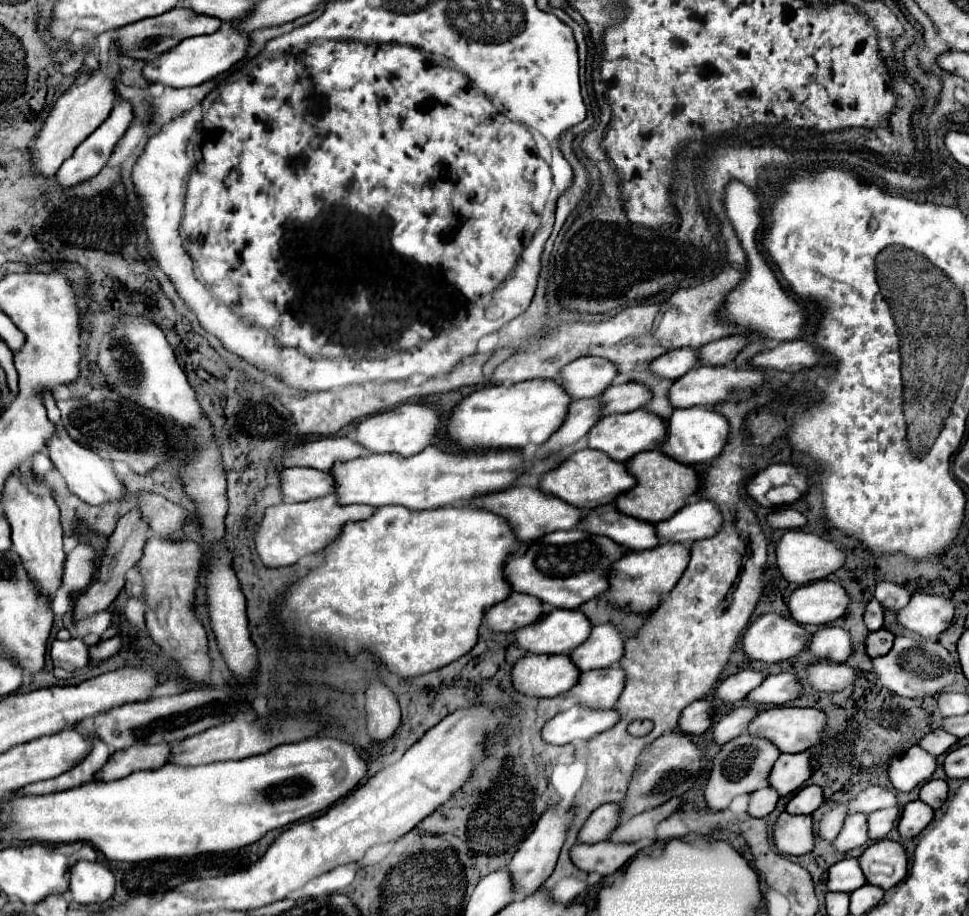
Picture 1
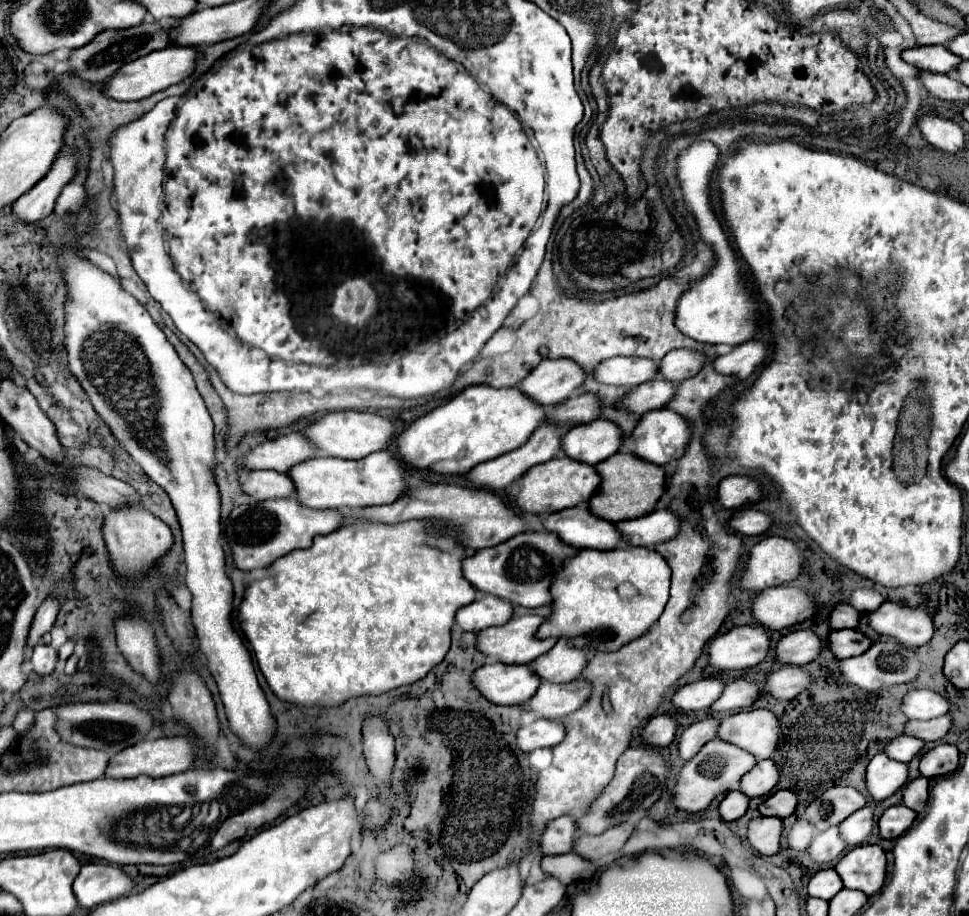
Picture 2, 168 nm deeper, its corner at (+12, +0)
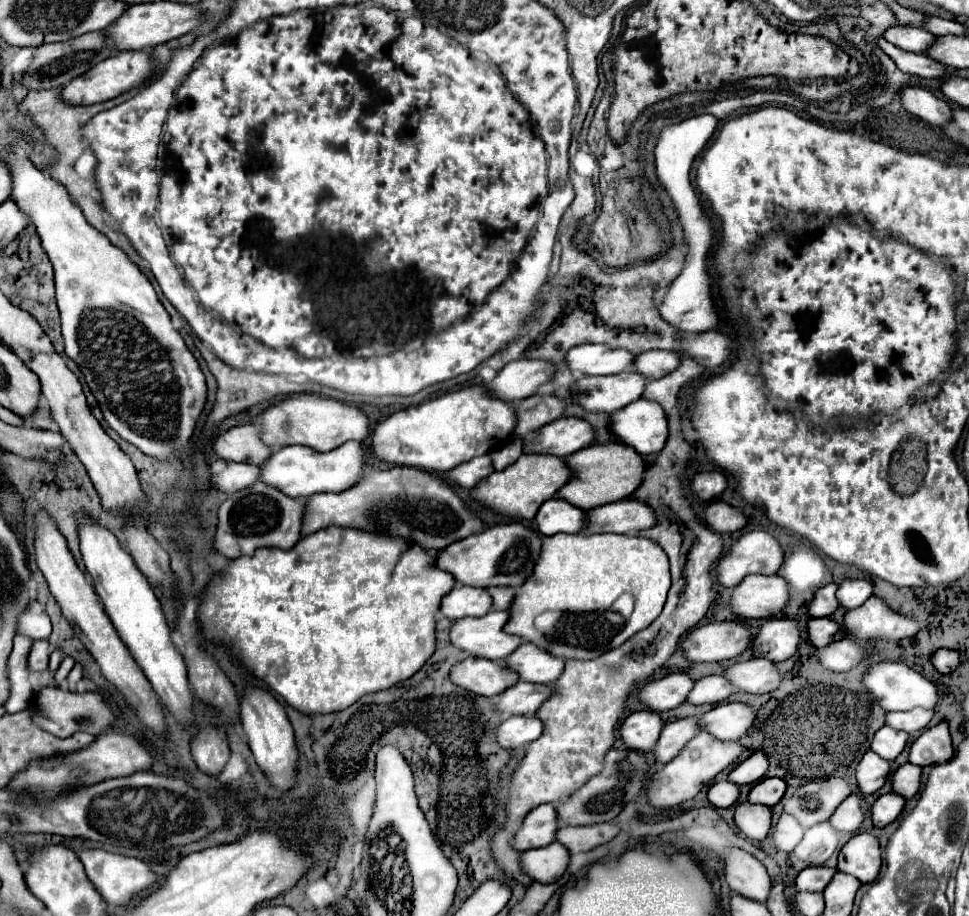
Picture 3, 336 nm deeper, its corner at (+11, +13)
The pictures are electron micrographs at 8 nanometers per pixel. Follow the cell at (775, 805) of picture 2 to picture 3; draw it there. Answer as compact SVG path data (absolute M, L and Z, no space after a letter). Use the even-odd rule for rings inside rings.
M766 777L766 779L758 781L758 783L750 789L748 801L750 801L750 803L760 803L760 805L772 807L772 805L776 805L776 803L782 799L784 791L786 791L786 783L784 783L782 779L778 779L778 777L772 777L772 779Z

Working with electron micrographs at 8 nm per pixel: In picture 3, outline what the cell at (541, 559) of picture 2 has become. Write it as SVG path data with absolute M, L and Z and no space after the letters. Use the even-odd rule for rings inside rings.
M522 523L494 525L442 549L434 565L442 571L448 571L460 585L482 587L482 589L494 585L516 587L522 585L522 581L526 581L526 577L530 575L534 561L540 555L540 547L542 547L540 533L524 527Z

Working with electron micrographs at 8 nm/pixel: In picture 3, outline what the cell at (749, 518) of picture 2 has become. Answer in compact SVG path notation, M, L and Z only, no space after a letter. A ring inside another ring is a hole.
M714 501L704 509L704 523L716 533L732 533L746 525L746 517L724 501Z

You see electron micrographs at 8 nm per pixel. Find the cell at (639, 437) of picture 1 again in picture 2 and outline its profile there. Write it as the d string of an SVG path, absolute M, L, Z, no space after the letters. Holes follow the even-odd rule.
M597 418L587 424L573 426L563 436L563 454L597 466L619 450L621 440L623 432L615 422Z

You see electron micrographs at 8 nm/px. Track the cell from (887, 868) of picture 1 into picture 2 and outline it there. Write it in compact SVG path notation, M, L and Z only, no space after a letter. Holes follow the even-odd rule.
M861 844L847 852L835 866L843 884L873 896L887 876L887 856L879 844Z

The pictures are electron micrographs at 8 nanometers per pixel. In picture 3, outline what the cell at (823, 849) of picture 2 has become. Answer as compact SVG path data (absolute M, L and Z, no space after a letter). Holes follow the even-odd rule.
M826 821L804 831L802 841L794 849L794 855L808 865L824 865L838 847L840 833Z

